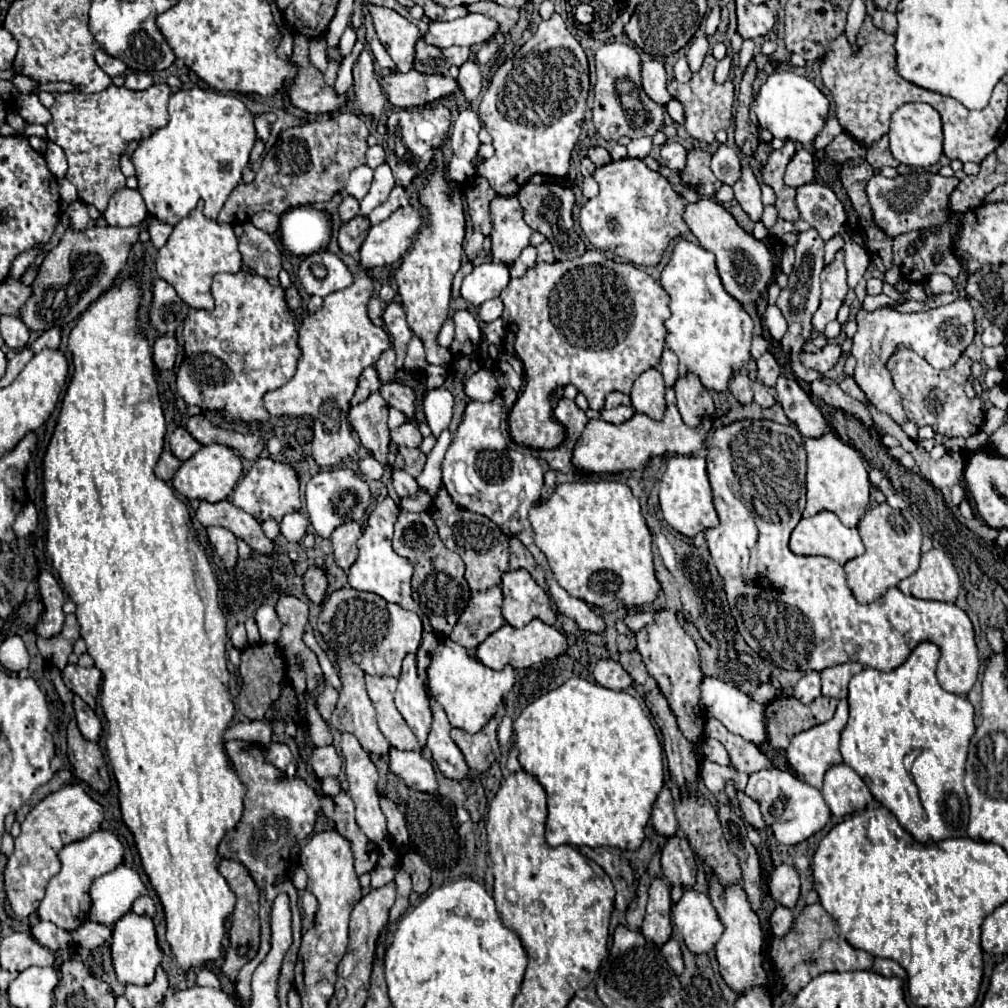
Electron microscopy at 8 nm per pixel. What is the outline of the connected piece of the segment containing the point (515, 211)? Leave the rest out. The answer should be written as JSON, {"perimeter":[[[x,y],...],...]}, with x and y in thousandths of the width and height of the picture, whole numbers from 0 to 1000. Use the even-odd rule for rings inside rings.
{"perimeter":[[[512,193],[492,195],[486,201],[488,211],[488,255],[508,263],[526,241],[528,227],[518,217],[518,205]]]}

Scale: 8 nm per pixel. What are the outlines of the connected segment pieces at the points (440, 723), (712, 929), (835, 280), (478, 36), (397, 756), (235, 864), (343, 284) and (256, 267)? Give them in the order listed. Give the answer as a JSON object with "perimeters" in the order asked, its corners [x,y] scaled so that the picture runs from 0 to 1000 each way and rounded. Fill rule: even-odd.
{"perimeters":[[[[427,693],[427,699],[429,699],[431,715],[429,715],[429,725],[425,729],[423,741],[429,745],[429,751],[442,773],[460,775],[466,769],[466,761],[462,759],[458,745],[452,741],[452,737],[446,731],[448,719],[444,717],[442,707],[431,693]]],[[[681,882],[677,892],[669,898],[667,916],[687,945],[706,943],[716,928],[716,916],[712,914],[704,890],[690,882]]],[[[833,247],[829,251],[829,257],[825,263],[817,265],[815,273],[815,299],[812,309],[806,314],[806,322],[812,330],[817,328],[817,324],[829,316],[831,307],[837,301],[837,295],[841,291],[841,281],[839,281],[839,265],[837,265],[837,249]]],[[[464,13],[462,17],[450,21],[427,23],[427,29],[419,39],[437,49],[448,45],[468,47],[468,45],[484,43],[494,33],[494,29],[496,23],[492,19],[478,13]]],[[[389,741],[385,745],[385,759],[387,765],[395,769],[407,783],[429,787],[435,781],[431,763],[417,745],[397,745]]],[[[218,852],[218,866],[222,868],[222,872],[226,874],[228,882],[234,886],[236,896],[230,908],[230,920],[228,920],[228,939],[224,943],[224,951],[220,957],[220,965],[232,973],[236,963],[254,949],[256,941],[258,941],[258,912],[256,912],[256,900],[258,900],[258,884],[250,872],[250,868],[246,866],[246,862],[238,856],[238,854],[230,854],[230,852]]],[[[319,249],[319,251],[312,251],[312,253],[304,255],[298,263],[296,275],[298,275],[304,291],[315,293],[315,295],[323,295],[323,293],[327,293],[335,287],[343,287],[351,281],[351,273],[345,269],[345,265],[339,261],[337,255],[333,255],[327,249]],[[310,263],[319,263],[323,267],[323,275],[315,277],[310,271]]],[[[248,219],[234,223],[232,229],[238,241],[242,263],[246,263],[252,271],[264,277],[274,277],[280,267],[280,255],[270,235],[252,225]]]]}

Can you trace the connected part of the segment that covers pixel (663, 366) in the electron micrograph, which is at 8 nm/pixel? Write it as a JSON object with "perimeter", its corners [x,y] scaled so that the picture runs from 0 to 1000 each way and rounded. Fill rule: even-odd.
{"perimeter":[[[659,346],[653,364],[655,364],[655,370],[659,372],[661,382],[667,384],[669,378],[671,378],[671,374],[673,374],[673,354],[665,346]]]}

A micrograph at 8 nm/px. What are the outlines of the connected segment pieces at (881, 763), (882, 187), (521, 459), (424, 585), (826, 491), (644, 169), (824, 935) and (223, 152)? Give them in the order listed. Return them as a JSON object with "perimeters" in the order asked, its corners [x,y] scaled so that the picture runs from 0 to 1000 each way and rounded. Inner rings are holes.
{"perimeters":[[[[915,636],[887,666],[877,668],[859,662],[847,670],[841,682],[843,711],[833,735],[837,755],[863,779],[863,787],[887,807],[911,836],[958,830],[962,809],[954,773],[958,743],[968,723],[966,701],[960,693],[935,684],[929,674],[931,654],[933,644],[923,636]],[[907,743],[915,743],[915,747],[905,759],[907,775],[903,775],[897,751]]],[[[907,170],[903,174],[893,174],[889,178],[881,178],[875,172],[869,172],[859,184],[859,191],[861,191],[863,203],[865,203],[869,223],[881,235],[889,235],[893,231],[919,227],[919,225],[929,227],[942,211],[940,197],[948,184],[950,184],[948,176],[938,178],[938,176],[933,176],[931,172],[923,172],[923,170],[921,172]]],[[[490,394],[484,400],[468,398],[460,408],[460,418],[450,428],[448,439],[442,447],[442,453],[438,457],[438,483],[444,487],[448,497],[456,505],[464,505],[476,511],[482,511],[486,517],[490,517],[504,533],[506,533],[506,519],[510,519],[510,531],[516,533],[516,537],[528,547],[532,559],[540,564],[542,576],[546,580],[546,590],[554,600],[554,606],[558,610],[567,612],[579,626],[597,630],[601,626],[599,614],[585,602],[581,596],[567,592],[563,586],[560,586],[540,553],[540,549],[530,541],[530,527],[524,517],[524,507],[530,497],[534,497],[540,481],[540,469],[544,467],[544,461],[538,453],[522,453],[514,447],[508,447],[502,439],[502,436],[496,430],[496,408],[500,404],[498,394]]],[[[397,505],[395,517],[391,521],[389,539],[391,547],[403,553],[411,563],[409,570],[411,596],[417,600],[419,608],[427,614],[431,628],[437,632],[444,632],[466,592],[466,582],[462,580],[460,574],[460,557],[454,553],[454,549],[448,549],[438,541],[433,521],[425,509],[409,509]]],[[[825,428],[813,436],[800,436],[798,443],[802,451],[802,467],[800,467],[802,499],[798,505],[798,513],[806,513],[813,507],[825,507],[833,513],[837,521],[849,523],[851,515],[855,513],[855,509],[863,499],[863,479],[857,453],[843,441],[835,439],[833,434]]],[[[625,156],[605,160],[589,170],[589,178],[595,184],[595,191],[575,207],[575,225],[589,245],[605,247],[609,253],[629,263],[643,265],[655,259],[669,235],[683,229],[677,217],[683,199],[639,160]]],[[[813,896],[802,898],[794,910],[790,912],[786,924],[778,932],[768,932],[764,939],[764,949],[786,987],[798,981],[808,969],[821,965],[821,963],[849,963],[849,961],[863,961],[867,949],[855,941],[845,939],[839,932],[835,932],[829,924],[827,912],[815,902]]],[[[187,88],[169,94],[167,100],[169,120],[165,126],[157,128],[149,138],[141,140],[131,154],[131,162],[135,166],[137,189],[145,199],[147,211],[161,221],[175,223],[179,217],[188,211],[196,197],[206,199],[206,217],[214,219],[216,211],[230,191],[230,188],[240,180],[240,170],[246,162],[246,156],[254,140],[252,118],[250,112],[242,106],[242,102],[230,94],[214,92],[210,88]]]]}

